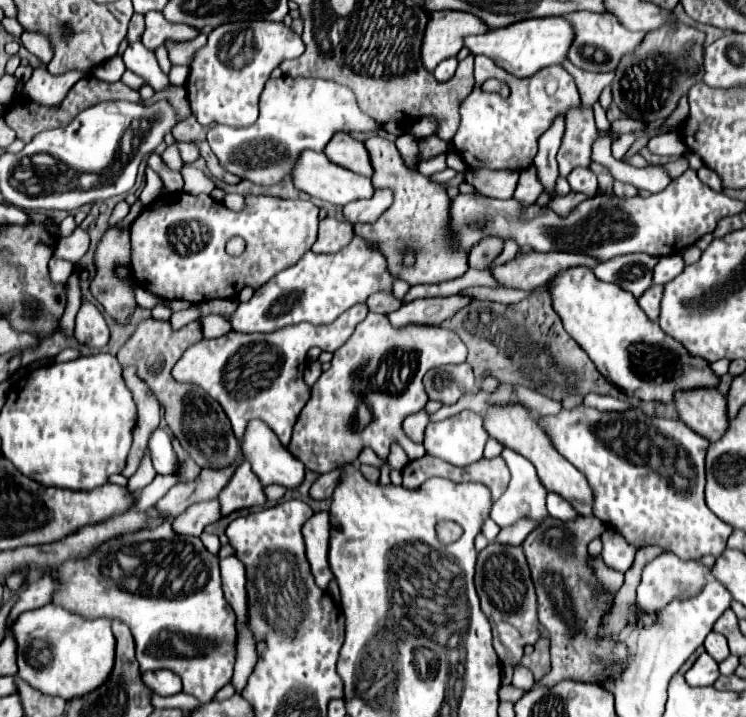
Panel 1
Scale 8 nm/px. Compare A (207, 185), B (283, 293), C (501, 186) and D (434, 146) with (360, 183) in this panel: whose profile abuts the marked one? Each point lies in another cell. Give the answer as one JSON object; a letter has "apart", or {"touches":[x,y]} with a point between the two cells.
{"A":"apart","B":"apart","C":"apart","D":"apart"}

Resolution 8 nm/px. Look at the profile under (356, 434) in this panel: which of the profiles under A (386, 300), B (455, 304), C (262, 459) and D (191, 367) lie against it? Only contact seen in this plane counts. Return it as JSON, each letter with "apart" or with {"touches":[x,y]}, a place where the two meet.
{"A":{"touches":[378,312]},"B":{"touches":[410,323]},"C":{"touches":[296,458]},"D":{"touches":[299,415]}}

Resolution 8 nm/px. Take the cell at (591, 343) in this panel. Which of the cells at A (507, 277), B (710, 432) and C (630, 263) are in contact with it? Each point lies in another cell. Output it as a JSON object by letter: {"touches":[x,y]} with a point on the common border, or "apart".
{"A":{"touches":[569,267]},"B":{"touches":[690,390]},"C":{"touches":[613,283]}}

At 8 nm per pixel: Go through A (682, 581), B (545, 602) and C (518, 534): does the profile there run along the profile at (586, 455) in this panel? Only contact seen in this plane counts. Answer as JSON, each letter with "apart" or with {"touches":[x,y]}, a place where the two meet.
{"A":{"touches":[680,557]},"B":{"touches":[600,520]},"C":"apart"}

